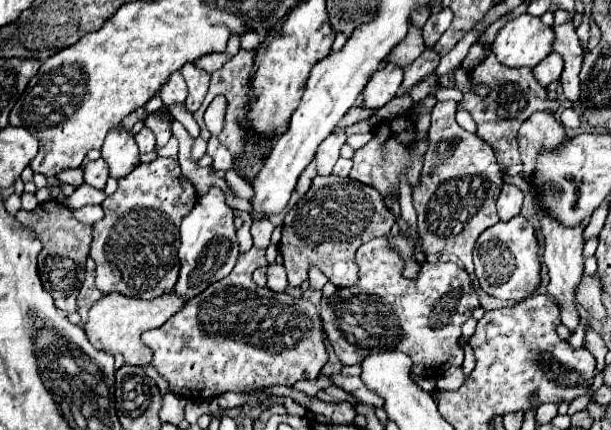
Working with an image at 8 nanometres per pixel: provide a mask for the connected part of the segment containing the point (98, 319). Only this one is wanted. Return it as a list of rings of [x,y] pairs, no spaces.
[[[109,293],[93,303],[83,329],[95,349],[105,351],[109,355],[123,355],[125,365],[145,367],[151,363],[151,351],[141,343],[141,333],[147,329],[153,329],[153,327],[161,327],[183,305],[185,305],[185,301],[181,301],[181,297],[177,297],[173,293],[161,295],[153,301],[141,301],[141,299],[125,297],[121,293]]]

